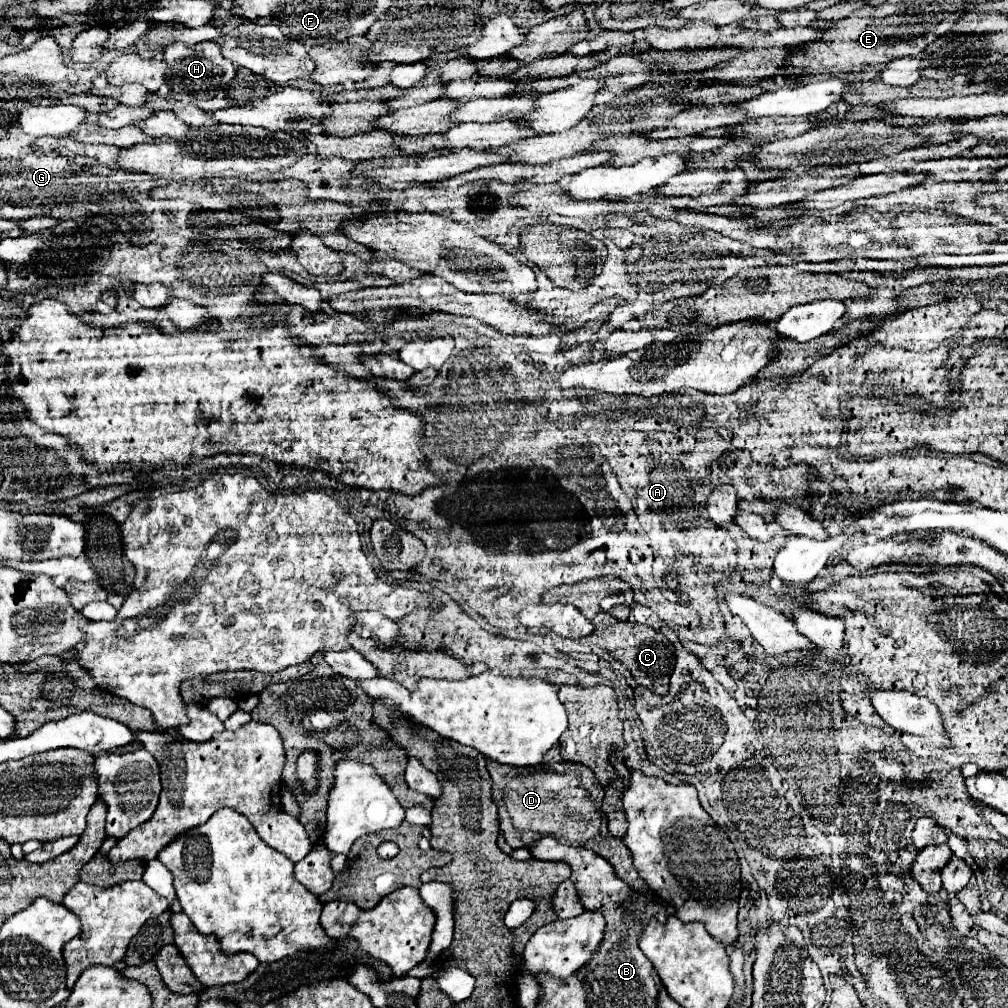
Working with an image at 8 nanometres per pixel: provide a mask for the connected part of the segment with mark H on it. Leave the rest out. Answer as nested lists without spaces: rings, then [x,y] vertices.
[[[174,42],[164,48],[164,62],[166,62],[166,82],[172,92],[200,92],[200,90],[214,90],[226,88],[234,80],[234,66],[220,54],[220,46],[216,42],[198,42],[194,46],[186,46],[182,42]]]

